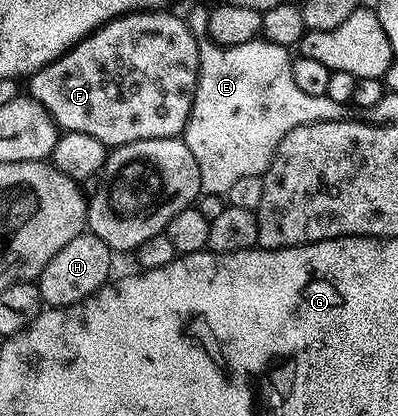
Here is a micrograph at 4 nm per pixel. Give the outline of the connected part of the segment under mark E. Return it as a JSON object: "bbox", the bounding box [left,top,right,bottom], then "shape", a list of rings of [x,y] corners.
{"bbox":[184,39,344,195],"shape":[[[211,39],[199,40],[198,82],[186,120],[184,140],[188,151],[192,151],[192,159],[196,159],[196,167],[200,167],[202,193],[226,195],[233,185],[241,183],[242,177],[261,178],[288,131],[296,131],[296,127],[317,121],[334,121],[334,115],[344,115],[344,107],[336,107],[326,95],[308,95],[296,87],[291,60],[292,53],[287,46],[274,45],[265,39],[239,45],[218,45]]]}

